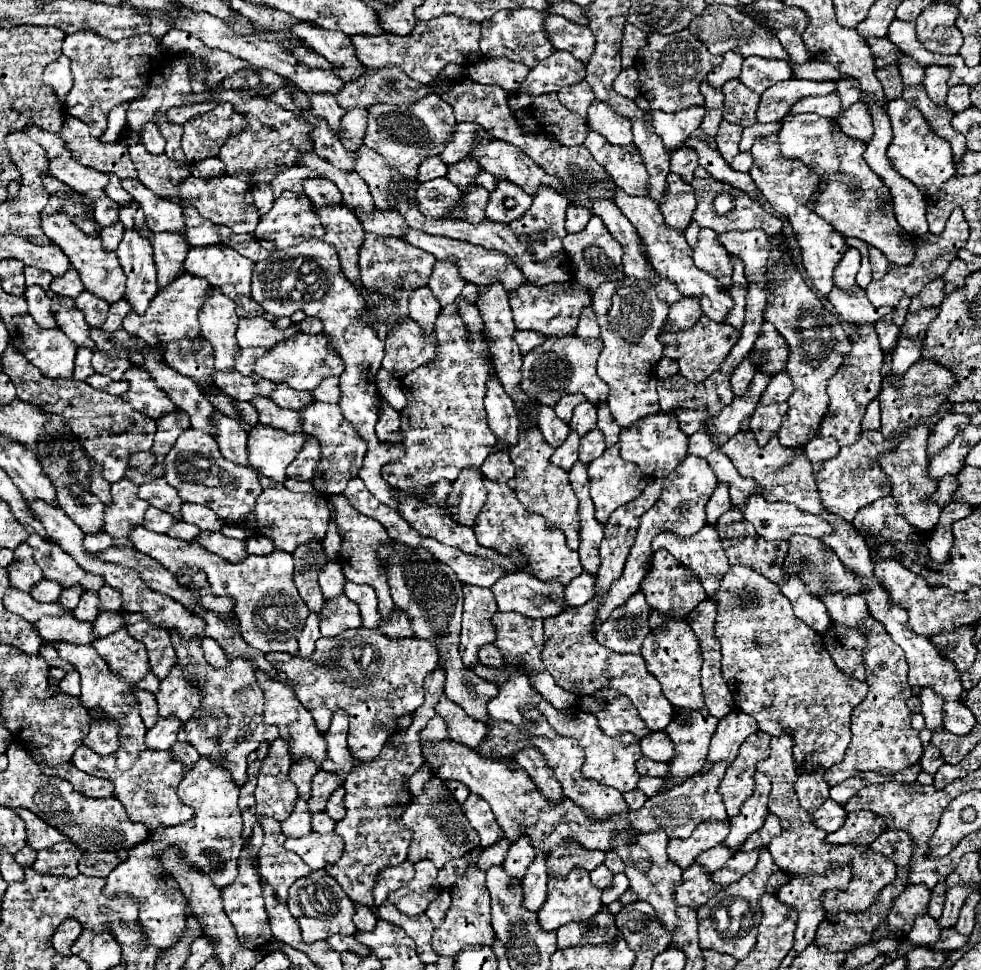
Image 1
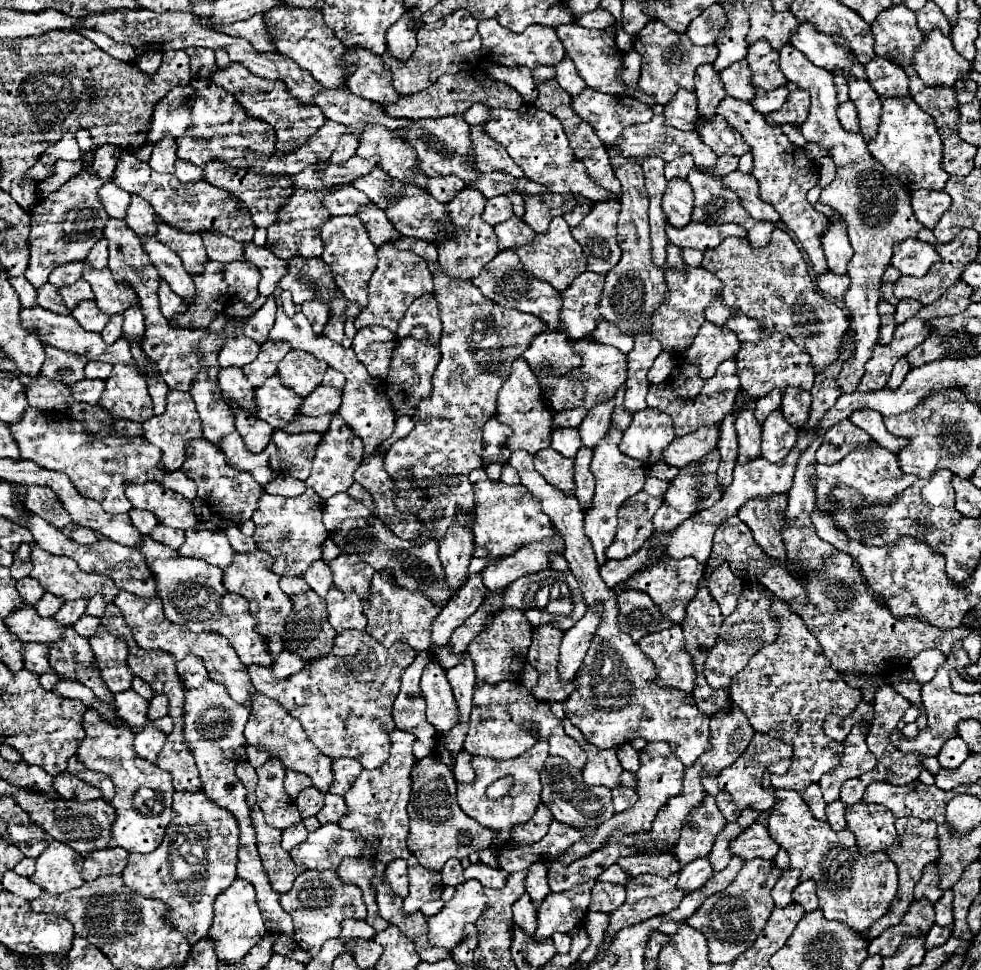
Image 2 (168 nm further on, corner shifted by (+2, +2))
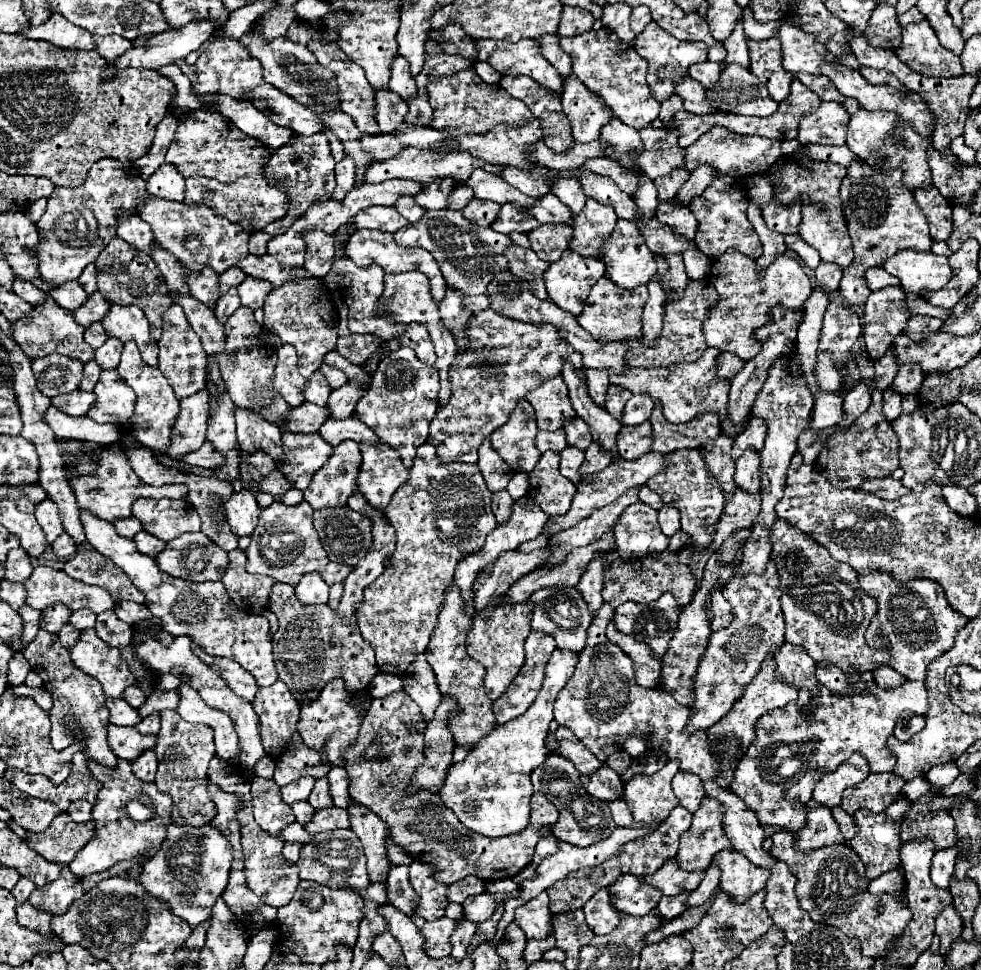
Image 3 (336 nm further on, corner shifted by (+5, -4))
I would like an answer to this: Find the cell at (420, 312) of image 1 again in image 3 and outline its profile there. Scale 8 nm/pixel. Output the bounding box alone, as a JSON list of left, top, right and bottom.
[358,348,438,468]

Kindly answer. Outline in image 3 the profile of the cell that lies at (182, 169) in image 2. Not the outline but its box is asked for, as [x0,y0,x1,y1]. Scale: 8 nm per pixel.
[186,174,288,232]

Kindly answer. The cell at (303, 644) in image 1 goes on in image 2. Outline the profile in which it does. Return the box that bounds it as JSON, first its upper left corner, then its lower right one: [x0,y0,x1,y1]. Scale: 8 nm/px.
[273,650,307,678]

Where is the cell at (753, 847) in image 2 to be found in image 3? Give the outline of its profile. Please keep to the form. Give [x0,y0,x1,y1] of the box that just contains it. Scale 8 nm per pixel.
[714,852,770,904]

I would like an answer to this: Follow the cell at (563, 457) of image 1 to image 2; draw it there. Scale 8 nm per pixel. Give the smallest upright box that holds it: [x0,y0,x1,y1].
[535,448,573,492]

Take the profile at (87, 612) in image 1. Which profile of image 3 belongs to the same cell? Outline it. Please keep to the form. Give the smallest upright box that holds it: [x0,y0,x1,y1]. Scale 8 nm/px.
[40,604,70,632]

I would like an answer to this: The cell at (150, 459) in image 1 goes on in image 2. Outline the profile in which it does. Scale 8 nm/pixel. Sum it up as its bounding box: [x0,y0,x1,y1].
[9,408,197,514]

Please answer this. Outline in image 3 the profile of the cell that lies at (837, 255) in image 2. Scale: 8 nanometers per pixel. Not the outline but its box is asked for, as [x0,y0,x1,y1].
[774,152,854,268]

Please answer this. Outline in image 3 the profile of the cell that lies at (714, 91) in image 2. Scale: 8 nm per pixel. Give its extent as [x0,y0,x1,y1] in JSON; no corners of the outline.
[688,60,720,88]

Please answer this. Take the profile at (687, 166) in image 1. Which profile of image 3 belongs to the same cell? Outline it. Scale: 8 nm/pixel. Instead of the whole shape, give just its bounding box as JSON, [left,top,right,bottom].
[654,168,688,202]

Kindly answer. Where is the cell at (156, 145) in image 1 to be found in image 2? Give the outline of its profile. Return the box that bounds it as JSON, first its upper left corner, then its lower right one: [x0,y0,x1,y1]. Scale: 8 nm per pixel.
[149,136,177,172]

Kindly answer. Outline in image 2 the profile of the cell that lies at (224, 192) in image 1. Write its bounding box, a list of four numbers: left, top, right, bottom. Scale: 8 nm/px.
[113,152,253,242]

